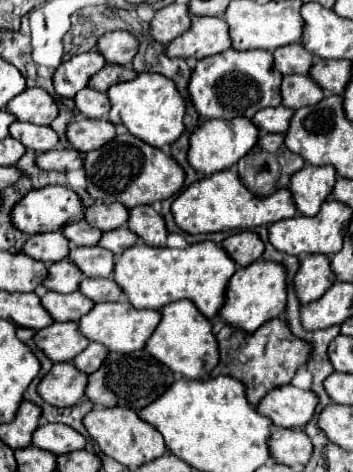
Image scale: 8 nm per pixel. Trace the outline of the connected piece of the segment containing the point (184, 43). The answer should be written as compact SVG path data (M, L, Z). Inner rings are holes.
M194 17L192 27L178 39L168 43L166 55L170 57L196 57L204 59L232 47L232 37L222 17Z

